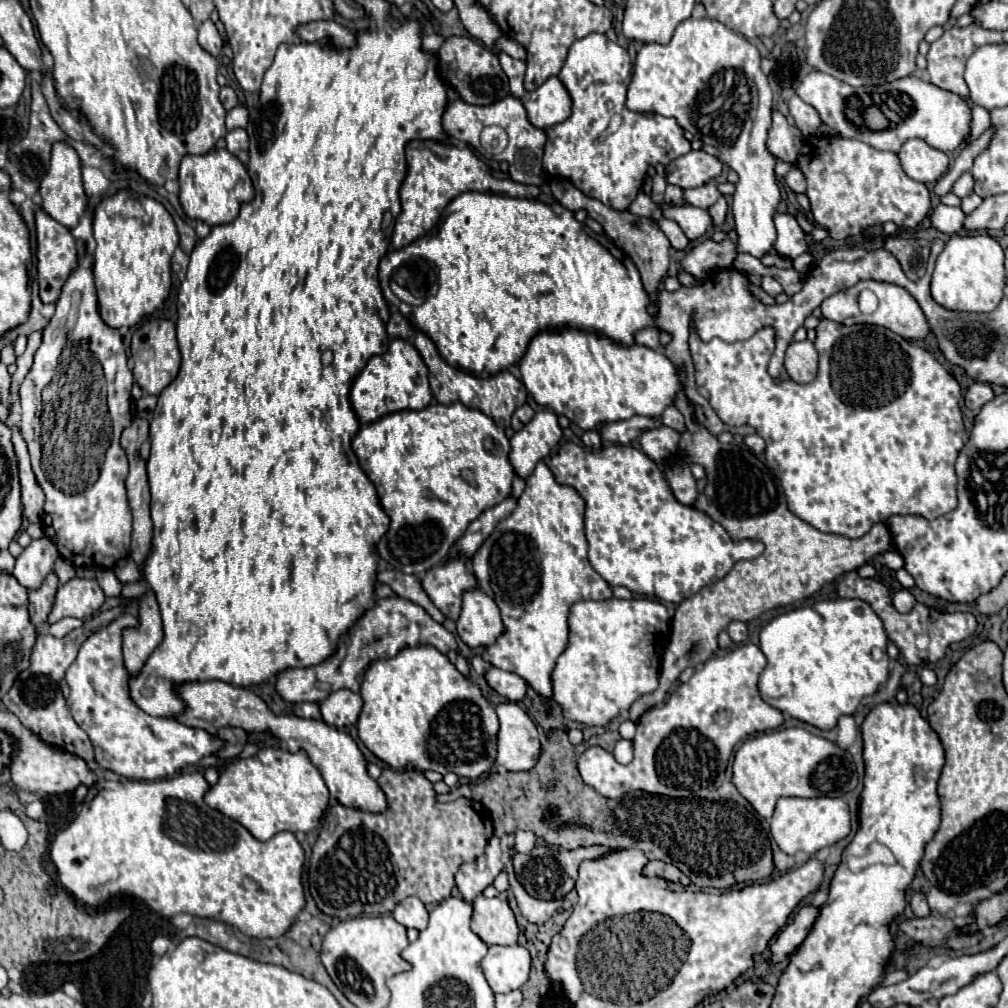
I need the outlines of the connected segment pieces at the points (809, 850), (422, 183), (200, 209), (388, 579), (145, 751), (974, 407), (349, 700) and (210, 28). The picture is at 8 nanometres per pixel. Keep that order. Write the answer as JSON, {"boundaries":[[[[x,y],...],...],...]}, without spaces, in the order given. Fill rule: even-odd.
{"boundaries":[[[[780,798],[770,820],[770,830],[782,852],[816,854],[818,850],[842,840],[850,832],[850,810],[842,798]]],[[[414,140],[406,148],[406,166],[408,166],[408,176],[404,178],[404,184],[402,184],[404,190],[400,190],[402,210],[396,218],[394,234],[392,234],[392,246],[396,250],[408,246],[416,238],[422,238],[426,232],[430,232],[436,226],[448,202],[466,190],[482,190],[482,192],[492,192],[492,194],[502,192],[504,196],[530,198],[530,200],[538,198],[540,194],[538,186],[526,186],[510,178],[504,178],[504,180],[494,178],[488,172],[488,166],[468,146],[458,148],[454,144],[444,144],[444,142]]],[[[212,150],[204,156],[184,156],[180,162],[178,184],[184,214],[210,226],[232,222],[240,212],[240,204],[254,198],[254,188],[244,164],[228,150]]],[[[380,570],[376,574],[378,582],[390,586],[398,596],[402,598],[408,598],[420,606],[424,606],[424,610],[436,620],[436,622],[444,622],[446,616],[430,602],[430,598],[426,596],[426,592],[422,590],[420,586],[420,580],[416,576],[408,576],[408,574],[402,574],[398,570]]],[[[122,614],[80,646],[76,660],[66,672],[70,686],[68,708],[78,726],[88,734],[100,768],[132,780],[158,780],[216,754],[222,748],[222,740],[172,718],[154,718],[134,704],[128,692],[130,674],[122,658],[122,632],[134,626],[138,626],[138,618]]],[[[976,382],[968,388],[966,396],[964,396],[964,404],[968,410],[972,412],[978,412],[986,402],[990,402],[994,398],[994,392],[990,388],[990,384],[984,384],[984,382]]],[[[336,690],[320,704],[320,710],[326,724],[334,728],[344,728],[356,724],[362,710],[362,698],[352,690]]],[[[206,20],[206,22],[200,24],[200,28],[198,28],[198,44],[208,54],[212,54],[212,56],[220,54],[220,50],[222,50],[222,36],[218,34],[216,26],[210,20]]]]}

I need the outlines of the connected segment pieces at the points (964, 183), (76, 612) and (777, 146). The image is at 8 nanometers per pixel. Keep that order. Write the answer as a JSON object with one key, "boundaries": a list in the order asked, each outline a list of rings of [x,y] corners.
{"boundaries":[[[[964,172],[964,174],[956,180],[952,192],[954,192],[958,198],[966,198],[966,196],[972,192],[972,188],[974,188],[974,180],[972,180],[970,172]]],[[[72,578],[68,584],[62,584],[56,594],[56,602],[52,614],[48,616],[48,624],[54,624],[66,616],[74,618],[88,618],[92,616],[102,604],[106,596],[96,580],[86,578]]],[[[774,110],[772,112],[772,126],[768,130],[768,150],[786,162],[794,162],[798,158],[798,152],[802,148],[802,142],[806,142],[804,134],[786,122],[786,118]]]]}

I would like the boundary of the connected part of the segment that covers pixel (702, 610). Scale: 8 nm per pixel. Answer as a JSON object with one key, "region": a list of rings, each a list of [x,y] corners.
{"region":[[[684,392],[678,394],[676,408],[682,412],[688,426],[688,430],[680,436],[680,450],[684,450],[684,458],[706,468],[708,486],[696,500],[696,508],[722,524],[730,538],[754,538],[764,542],[766,550],[754,560],[736,562],[722,580],[706,588],[706,594],[698,592],[676,608],[676,614],[672,618],[670,644],[662,660],[660,686],[652,694],[644,694],[632,704],[632,722],[636,722],[648,708],[664,702],[670,686],[676,682],[684,668],[704,664],[710,656],[714,656],[718,648],[718,634],[732,620],[748,622],[766,610],[772,610],[774,606],[794,604],[794,600],[806,598],[838,576],[864,566],[876,554],[894,550],[892,534],[886,522],[878,522],[878,526],[872,526],[872,530],[862,538],[850,540],[838,534],[824,534],[808,522],[800,520],[788,510],[780,480],[746,446],[718,442],[716,436],[712,436],[702,424],[696,422],[694,408]]]}

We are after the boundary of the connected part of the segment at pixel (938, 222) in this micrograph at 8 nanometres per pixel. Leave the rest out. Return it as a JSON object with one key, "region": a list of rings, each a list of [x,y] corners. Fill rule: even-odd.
{"region":[[[938,204],[930,214],[930,224],[944,234],[958,234],[962,230],[962,210]]]}

